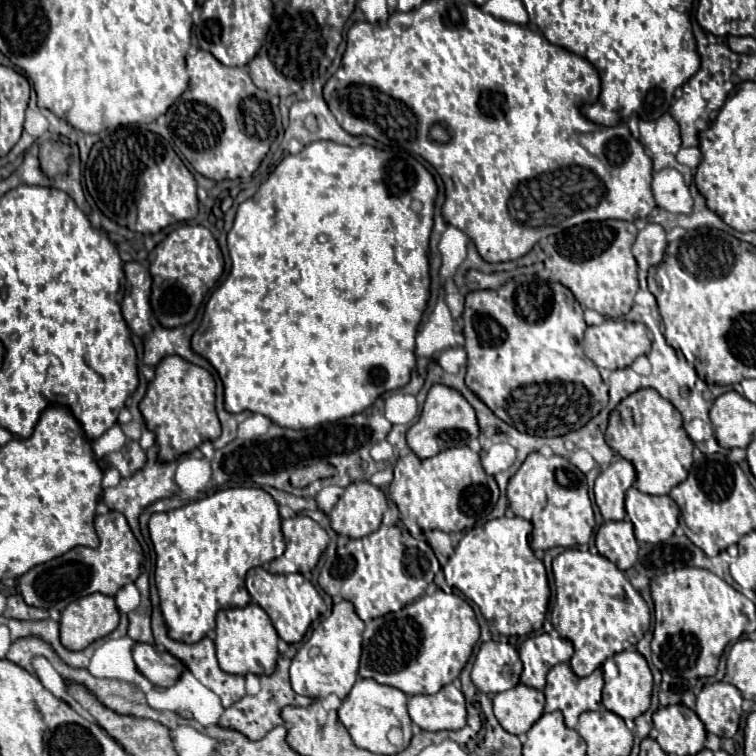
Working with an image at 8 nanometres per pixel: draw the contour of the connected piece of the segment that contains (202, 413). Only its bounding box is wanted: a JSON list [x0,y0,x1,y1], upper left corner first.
[140,355,220,461]

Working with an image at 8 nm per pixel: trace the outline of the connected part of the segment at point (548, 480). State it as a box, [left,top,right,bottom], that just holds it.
[508,451,596,551]

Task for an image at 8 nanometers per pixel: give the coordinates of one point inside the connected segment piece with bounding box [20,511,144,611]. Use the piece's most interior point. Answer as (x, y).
(116, 562)

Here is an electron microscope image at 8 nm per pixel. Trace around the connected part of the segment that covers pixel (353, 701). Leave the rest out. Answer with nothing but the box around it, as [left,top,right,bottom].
[338,679,412,755]

